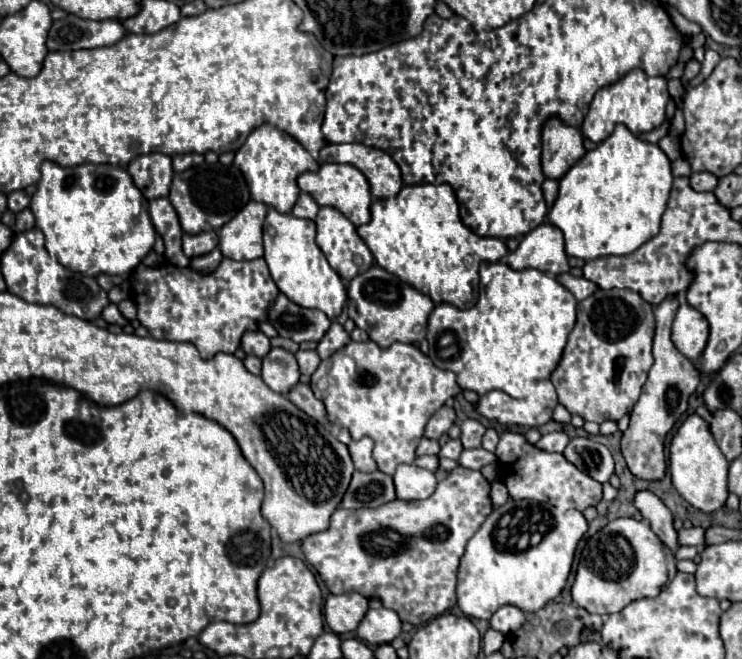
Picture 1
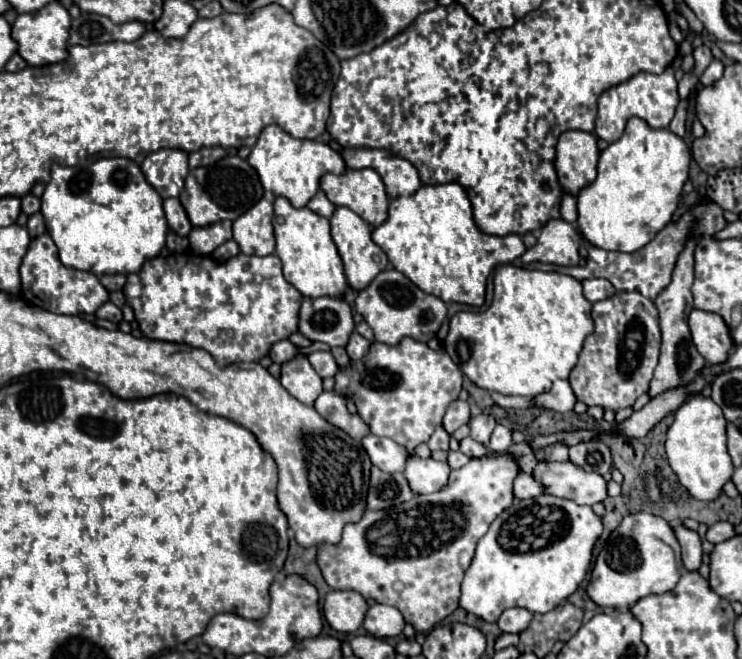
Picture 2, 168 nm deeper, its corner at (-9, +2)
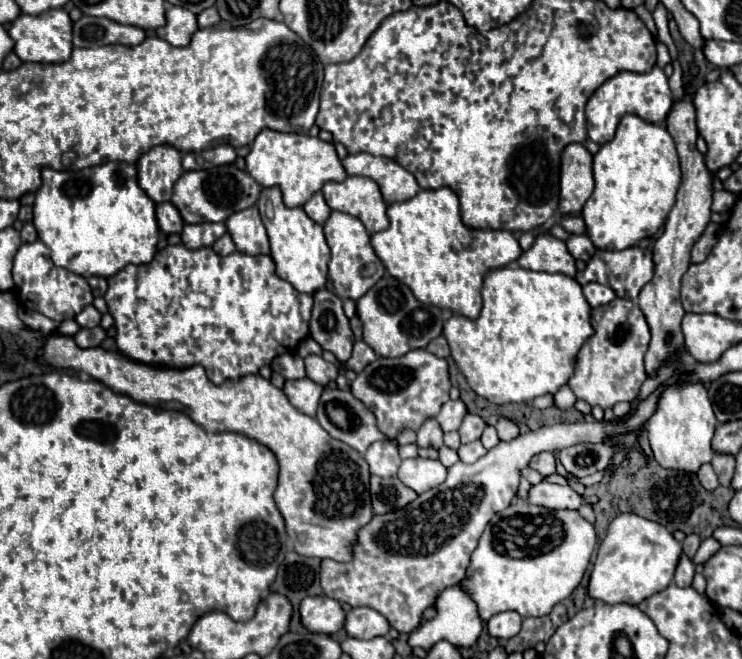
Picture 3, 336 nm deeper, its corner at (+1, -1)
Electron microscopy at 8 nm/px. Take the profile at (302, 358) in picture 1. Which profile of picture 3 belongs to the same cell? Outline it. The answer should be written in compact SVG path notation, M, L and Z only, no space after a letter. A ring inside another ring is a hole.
M310 354L310 356L304 358L304 362L306 362L306 376L310 380L314 380L316 384L326 386L330 380L336 380L336 376L338 376L336 364L326 362L322 356Z

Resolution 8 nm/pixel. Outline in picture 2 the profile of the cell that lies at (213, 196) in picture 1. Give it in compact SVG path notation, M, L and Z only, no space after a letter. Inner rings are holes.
M234 155L234 157L222 159L216 165L192 169L186 177L186 185L184 185L184 191L180 193L180 201L190 217L190 223L196 227L204 227L224 219L230 219L230 221L238 219L244 211L254 207L262 199L262 195L264 195L264 189L256 169L250 167L238 155Z

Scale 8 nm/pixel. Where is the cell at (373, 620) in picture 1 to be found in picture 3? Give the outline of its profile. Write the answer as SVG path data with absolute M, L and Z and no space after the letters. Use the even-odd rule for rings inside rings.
M352 608L346 614L346 632L352 638L376 638L376 636L386 636L390 630L388 620L372 610L372 608Z

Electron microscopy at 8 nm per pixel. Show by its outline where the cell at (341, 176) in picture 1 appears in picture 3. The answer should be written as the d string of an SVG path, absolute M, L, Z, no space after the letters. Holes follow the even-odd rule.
M348 176L344 182L326 182L322 194L332 210L356 216L368 234L380 232L390 224L378 184L370 178Z

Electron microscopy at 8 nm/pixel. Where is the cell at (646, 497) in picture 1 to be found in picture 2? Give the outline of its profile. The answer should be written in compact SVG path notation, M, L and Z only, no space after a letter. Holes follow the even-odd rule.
M678 525L674 529L674 533L682 547L682 561L684 561L686 571L698 571L700 563L702 563L702 541L700 541L698 533L686 529L684 525Z

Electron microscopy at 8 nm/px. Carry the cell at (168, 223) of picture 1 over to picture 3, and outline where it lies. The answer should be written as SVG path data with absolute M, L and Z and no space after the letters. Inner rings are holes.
M170 202L156 206L156 218L158 218L160 230L166 234L180 234L184 228L184 220L182 220L180 212Z

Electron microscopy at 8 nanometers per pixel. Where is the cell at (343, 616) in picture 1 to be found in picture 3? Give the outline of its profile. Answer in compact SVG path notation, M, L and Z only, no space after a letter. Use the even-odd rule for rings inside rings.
M310 596L300 604L300 618L310 632L336 634L340 628L344 628L346 612L334 598Z

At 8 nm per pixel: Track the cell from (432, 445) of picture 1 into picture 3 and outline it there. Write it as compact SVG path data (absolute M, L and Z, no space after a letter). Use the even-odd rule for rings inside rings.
M430 418L430 420L426 420L424 424L422 424L422 428L418 430L418 442L416 442L416 446L418 448L428 448L428 446L432 446L432 448L440 448L442 446L442 428L440 428L440 424L434 420L434 418Z

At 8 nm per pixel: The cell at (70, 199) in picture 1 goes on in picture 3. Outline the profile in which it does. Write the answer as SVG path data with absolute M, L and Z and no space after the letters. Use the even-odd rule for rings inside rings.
M104 162L84 170L42 170L42 186L34 200L34 226L38 238L50 248L52 262L84 278L110 278L128 264L148 264L156 254L158 222L154 202L138 186L136 166L128 162Z

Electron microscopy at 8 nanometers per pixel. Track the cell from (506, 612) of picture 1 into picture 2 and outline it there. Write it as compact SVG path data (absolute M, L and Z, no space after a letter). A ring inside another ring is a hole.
M506 609L498 619L498 627L504 633L522 633L530 625L530 619L532 613L528 609Z

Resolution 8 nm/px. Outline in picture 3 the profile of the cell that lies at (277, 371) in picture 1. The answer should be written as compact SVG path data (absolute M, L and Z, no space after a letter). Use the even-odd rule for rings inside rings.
M300 378L300 380L286 380L284 384L284 394L286 398L290 400L290 404L308 414L308 416L314 416L316 414L316 406L318 406L318 400L320 400L320 394L324 392L324 388L316 382L312 382L310 378Z

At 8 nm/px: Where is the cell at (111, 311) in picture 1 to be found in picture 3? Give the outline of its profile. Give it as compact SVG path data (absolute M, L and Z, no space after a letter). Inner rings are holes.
M94 306L84 308L84 310L76 316L76 322L78 322L82 328L94 328L94 326L100 324L100 320L102 320L102 314L100 314Z

